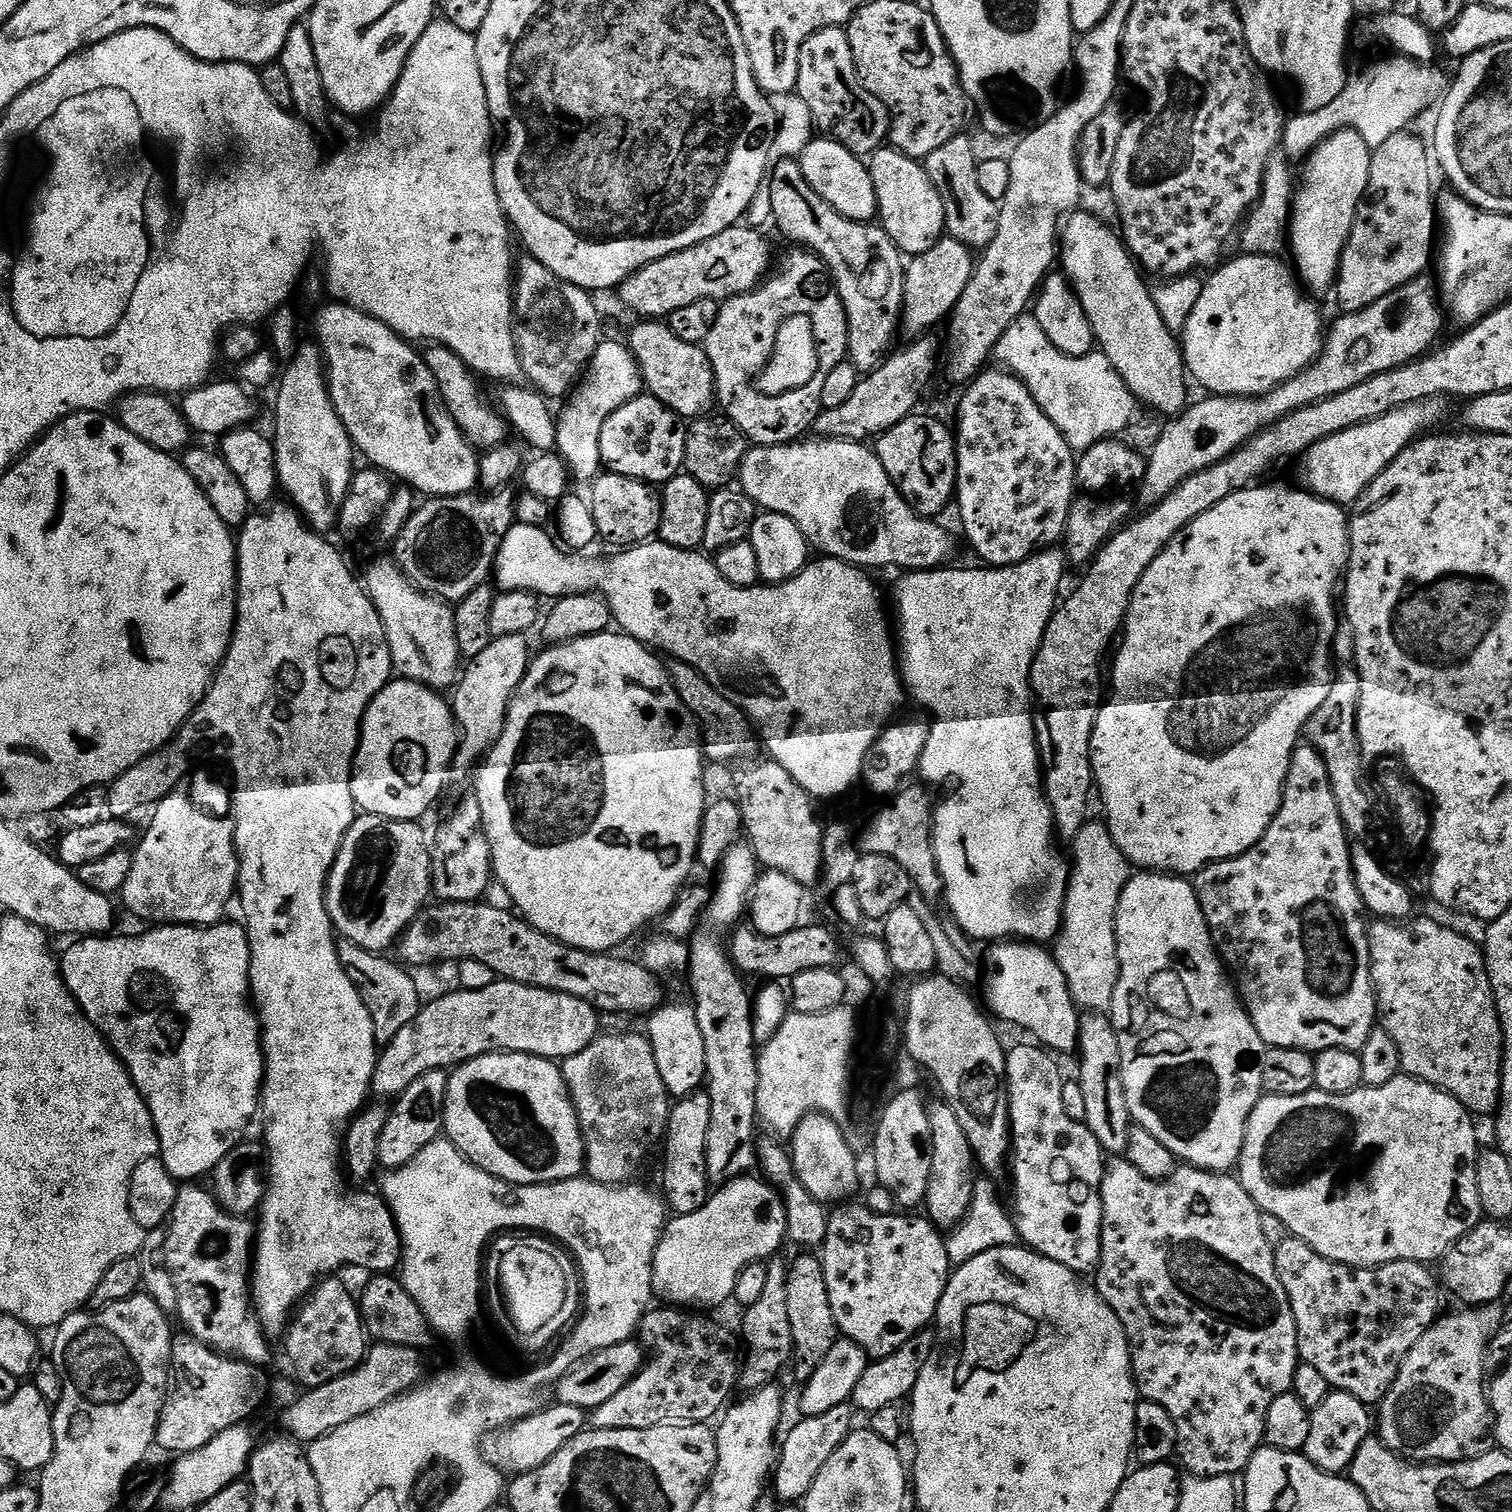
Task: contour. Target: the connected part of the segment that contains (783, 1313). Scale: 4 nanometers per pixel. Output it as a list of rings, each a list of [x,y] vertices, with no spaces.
[[[772,1258],[767,1261],[768,1273],[766,1274],[766,1286],[762,1290],[762,1295],[758,1298],[758,1302],[754,1302],[748,1308],[743,1309],[742,1315],[744,1315],[744,1321],[741,1322],[740,1328],[744,1331],[744,1340],[748,1343],[749,1352],[745,1351],[742,1356],[742,1367],[740,1369],[740,1379],[738,1381],[739,1387],[741,1389],[745,1388],[743,1391],[745,1393],[751,1394],[758,1388],[764,1388],[768,1384],[773,1383],[777,1378],[776,1375],[783,1370],[784,1367],[789,1367],[790,1361],[792,1360],[792,1335],[790,1334],[790,1313],[788,1312],[787,1295],[786,1295],[786,1282],[788,1281],[788,1270],[790,1267],[789,1261],[786,1259],[780,1260],[781,1258]]]

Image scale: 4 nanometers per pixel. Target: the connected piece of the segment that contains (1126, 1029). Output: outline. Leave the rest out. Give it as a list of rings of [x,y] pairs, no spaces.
[[[1140,870],[1129,875],[1128,884],[1122,890],[1122,898],[1118,902],[1116,911],[1116,941],[1118,942],[1120,977],[1118,986],[1114,990],[1110,1019],[1118,1034],[1118,1050],[1122,1058],[1120,1067],[1122,1086],[1126,1094],[1126,1106],[1130,1110],[1133,1121],[1139,1127],[1150,1130],[1150,1134],[1154,1134],[1154,1138],[1158,1138],[1158,1142],[1162,1142],[1162,1146],[1166,1146],[1166,1150],[1170,1150],[1177,1161],[1194,1168],[1204,1168],[1207,1172],[1231,1173],[1240,1163],[1240,1151],[1244,1145],[1244,1135],[1250,1114],[1264,1092],[1262,1062],[1266,1045],[1258,1034],[1258,1030],[1253,1026],[1239,991],[1226,971],[1226,965],[1220,953],[1216,951],[1212,932],[1208,929],[1208,923],[1202,914],[1202,906],[1198,902],[1195,883],[1183,876],[1147,870]]]

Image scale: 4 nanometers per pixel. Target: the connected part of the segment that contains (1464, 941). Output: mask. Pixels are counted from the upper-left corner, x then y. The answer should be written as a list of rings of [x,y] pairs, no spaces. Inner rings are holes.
[[[1377,919],[1375,923],[1371,925],[1368,941],[1371,943],[1372,950],[1372,981],[1376,983],[1376,999],[1378,1001],[1378,1020],[1379,1023],[1388,1031],[1390,1034],[1390,1038],[1394,1038],[1395,1044],[1398,1045],[1398,1054],[1400,1055],[1400,1066],[1401,1069],[1407,1075],[1413,1076],[1416,1080],[1424,1080],[1427,1084],[1434,1085],[1435,1088],[1440,1088],[1444,1092],[1449,1092],[1452,1096],[1455,1096],[1457,1100],[1462,1102],[1462,1106],[1468,1109],[1469,1112],[1475,1114],[1477,1117],[1480,1116],[1488,1116],[1491,1117],[1493,1113],[1497,1111],[1500,1107],[1500,1084],[1504,1081],[1504,1073],[1502,1071],[1504,1067],[1504,1031],[1502,1030],[1502,1026],[1500,1025],[1500,1016],[1496,1013],[1496,995],[1492,993],[1492,983],[1490,982],[1490,978],[1488,977],[1488,967],[1486,966],[1486,962],[1484,961],[1484,949],[1481,947],[1479,943],[1476,944],[1471,940],[1468,936],[1463,936],[1460,932],[1455,932],[1452,928],[1447,928],[1444,924],[1439,924],[1436,920],[1416,920],[1413,919],[1411,922],[1393,922],[1390,920],[1381,920]]]

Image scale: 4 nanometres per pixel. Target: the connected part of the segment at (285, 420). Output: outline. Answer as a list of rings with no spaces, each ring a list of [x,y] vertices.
[[[312,342],[302,344],[291,357],[292,365],[285,372],[283,369],[278,380],[280,389],[276,392],[274,435],[276,473],[282,492],[292,496],[291,503],[308,527],[324,534],[327,528],[337,527],[340,508],[346,502],[354,471],[354,445],[342,418],[338,418],[334,410],[334,402],[328,393],[326,365],[319,347]]]

